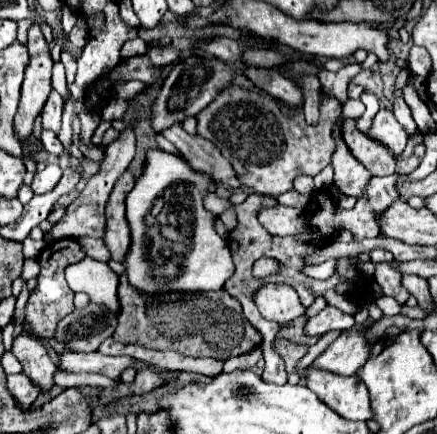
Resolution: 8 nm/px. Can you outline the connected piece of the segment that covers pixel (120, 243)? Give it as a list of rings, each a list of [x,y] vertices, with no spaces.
[[[127,169],[115,183],[107,207],[105,207],[105,217],[107,217],[107,227],[103,235],[103,243],[107,245],[111,259],[121,261],[129,249],[129,229],[127,229],[127,219],[125,219],[125,193],[133,187],[133,171]]]

